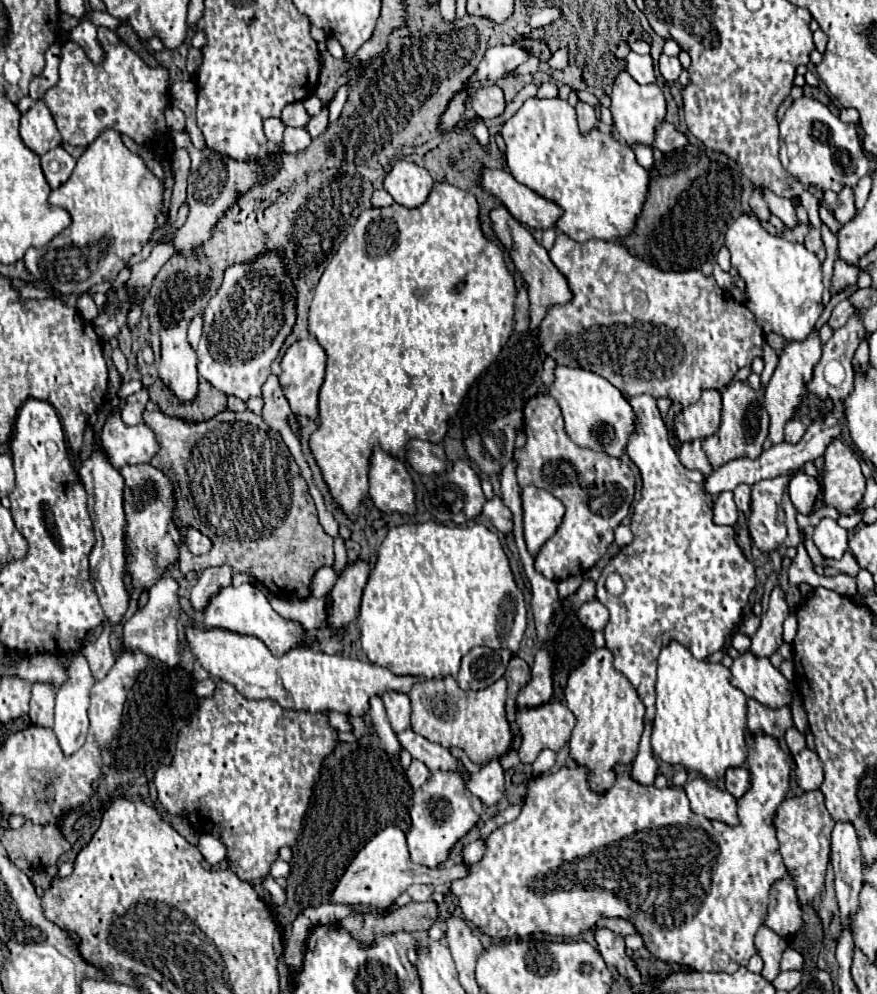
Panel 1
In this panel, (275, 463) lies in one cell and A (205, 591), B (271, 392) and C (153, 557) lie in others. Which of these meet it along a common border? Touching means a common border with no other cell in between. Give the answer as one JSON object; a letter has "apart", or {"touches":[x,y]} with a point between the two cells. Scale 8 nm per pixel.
{"A":{"touches":[217,566]},"B":{"touches":[294,461]},"C":{"touches":[180,522]}}

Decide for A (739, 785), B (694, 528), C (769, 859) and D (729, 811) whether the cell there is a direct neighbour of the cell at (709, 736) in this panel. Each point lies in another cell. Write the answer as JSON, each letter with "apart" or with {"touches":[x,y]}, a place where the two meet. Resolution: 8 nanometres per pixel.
{"A":{"touches":[733,767]},"B":{"touches":[655,686]},"C":{"touches":[747,749]},"D":{"touches":[703,777]}}

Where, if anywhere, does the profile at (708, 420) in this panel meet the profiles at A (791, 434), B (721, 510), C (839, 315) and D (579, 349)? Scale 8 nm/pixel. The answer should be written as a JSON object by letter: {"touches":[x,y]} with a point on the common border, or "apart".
{"A":"apart","B":"apart","C":"apart","D":{"touches":[700,396]}}

